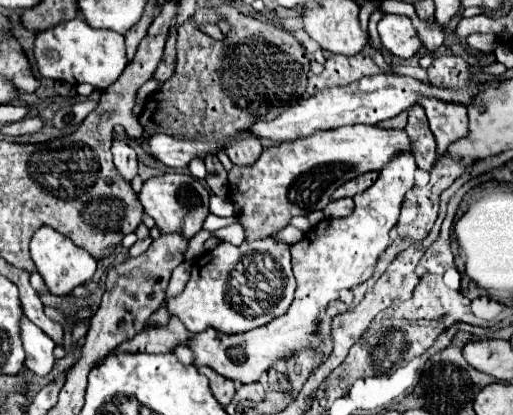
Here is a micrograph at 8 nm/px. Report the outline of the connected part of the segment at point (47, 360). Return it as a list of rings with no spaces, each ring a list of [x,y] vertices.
[[[21,315],[21,341],[25,349],[25,367],[31,369],[35,375],[47,375],[55,363],[53,349],[55,341],[45,335],[33,321]]]

